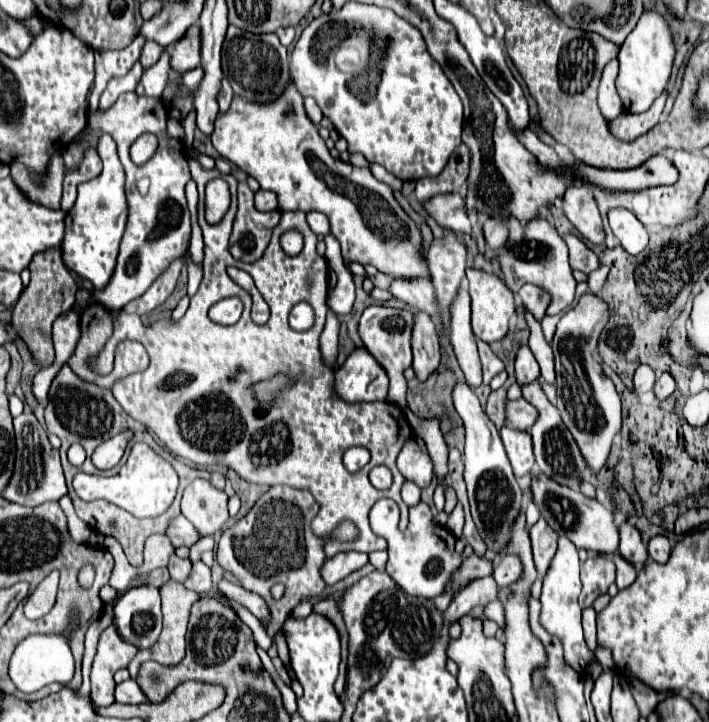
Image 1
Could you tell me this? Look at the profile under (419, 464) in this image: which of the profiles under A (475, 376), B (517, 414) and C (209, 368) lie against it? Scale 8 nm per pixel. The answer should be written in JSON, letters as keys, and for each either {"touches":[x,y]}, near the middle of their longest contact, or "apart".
{"A":"apart","B":"apart","C":{"touches":[397,456]}}

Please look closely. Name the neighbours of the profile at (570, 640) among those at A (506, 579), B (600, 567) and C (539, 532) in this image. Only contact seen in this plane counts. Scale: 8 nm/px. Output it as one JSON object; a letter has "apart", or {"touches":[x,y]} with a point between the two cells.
{"A":"apart","B":{"touches":[580,587]},"C":{"touches":[552,557]}}

